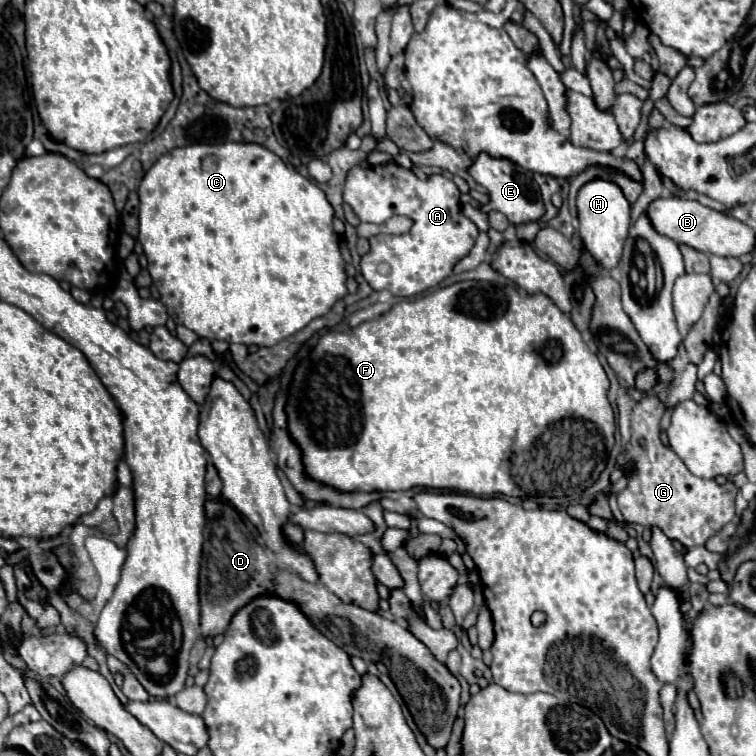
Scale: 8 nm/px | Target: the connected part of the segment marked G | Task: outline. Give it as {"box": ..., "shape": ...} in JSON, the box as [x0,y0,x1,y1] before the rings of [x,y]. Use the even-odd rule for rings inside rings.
{"box":[618,393,738,547],"shape":[[[648,393],[642,401],[634,405],[630,431],[632,441],[626,451],[620,453],[618,463],[634,461],[636,473],[628,481],[628,487],[618,493],[618,509],[622,511],[624,519],[630,523],[640,523],[644,527],[658,525],[666,537],[672,541],[680,541],[684,547],[698,547],[706,545],[706,541],[716,535],[726,523],[736,517],[735,497],[738,488],[734,483],[716,483],[714,479],[700,479],[684,467],[684,463],[676,457],[676,453],[662,445],[660,441],[660,419],[666,407],[662,401]],[[640,439],[644,439],[644,447],[640,449]]]}

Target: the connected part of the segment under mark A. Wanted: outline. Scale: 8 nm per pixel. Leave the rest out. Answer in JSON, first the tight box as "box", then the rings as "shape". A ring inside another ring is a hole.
{"box":[344,163,478,297],"shape":[[[394,163],[366,169],[356,167],[348,173],[344,201],[360,221],[382,225],[394,215],[404,215],[414,221],[412,229],[404,235],[378,235],[370,239],[370,251],[362,257],[360,271],[374,291],[388,289],[394,295],[410,297],[436,287],[452,273],[454,263],[468,255],[478,237],[476,225],[460,213],[458,197],[460,191],[448,177],[432,175],[428,181],[420,181],[412,171]],[[382,263],[390,267],[390,273],[380,273]]]}

